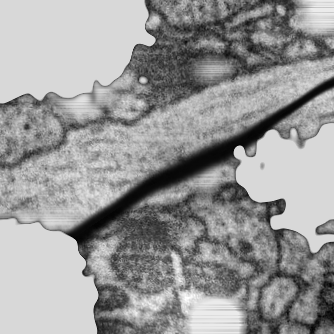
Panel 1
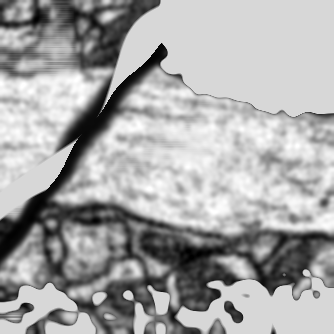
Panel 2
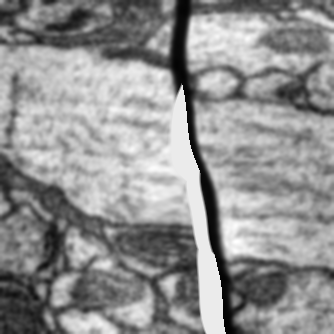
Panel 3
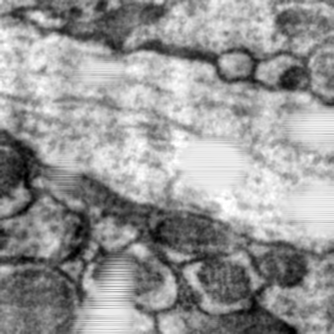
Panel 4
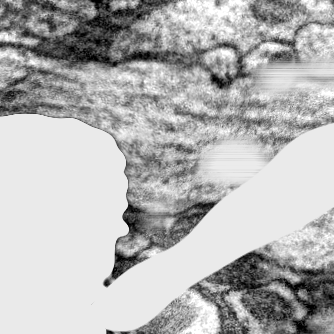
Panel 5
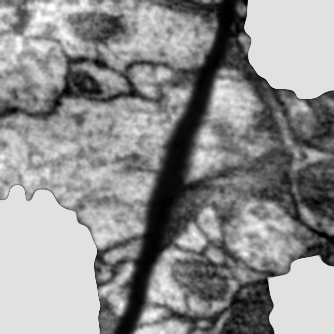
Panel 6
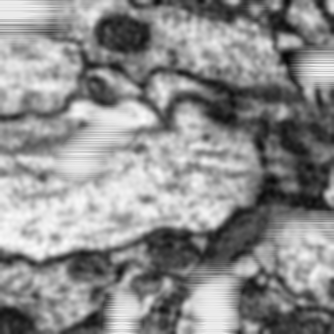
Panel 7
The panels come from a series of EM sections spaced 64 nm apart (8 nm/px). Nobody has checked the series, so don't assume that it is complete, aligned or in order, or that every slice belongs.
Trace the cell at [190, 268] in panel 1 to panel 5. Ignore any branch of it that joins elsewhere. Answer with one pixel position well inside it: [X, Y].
[179, 317]

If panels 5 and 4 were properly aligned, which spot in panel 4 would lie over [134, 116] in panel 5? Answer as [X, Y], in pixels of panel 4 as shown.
[137, 108]

